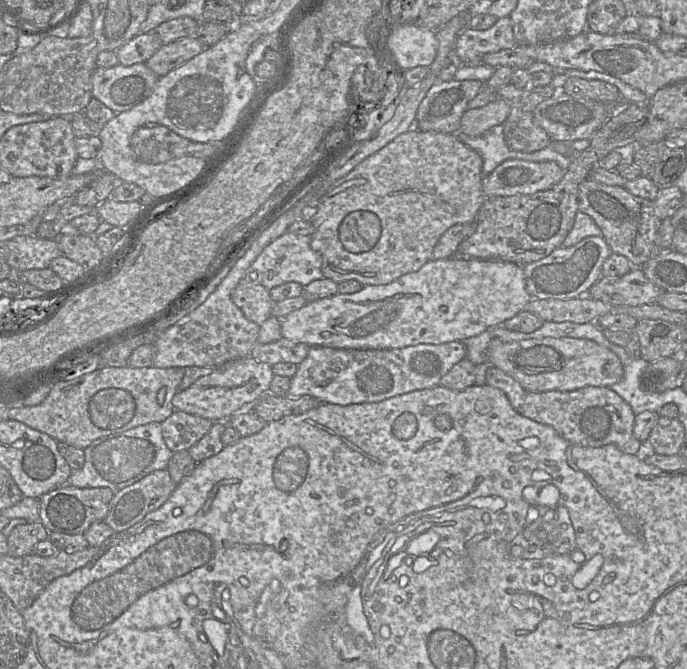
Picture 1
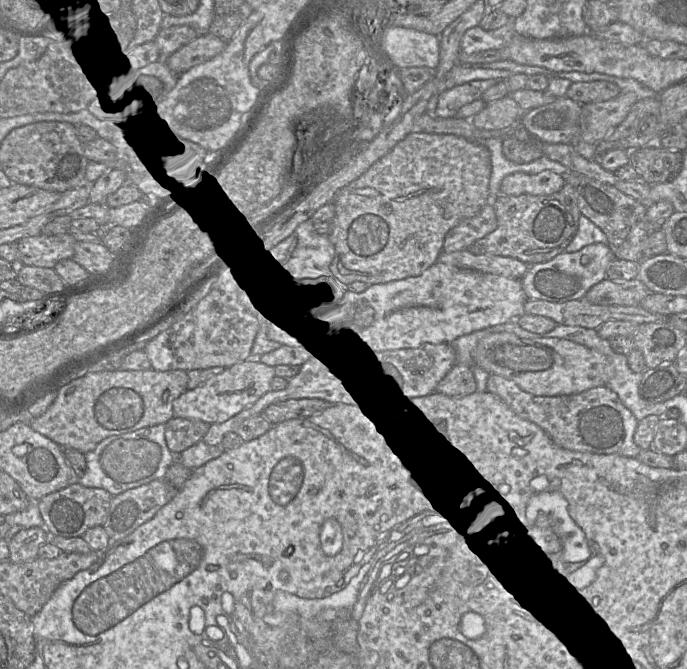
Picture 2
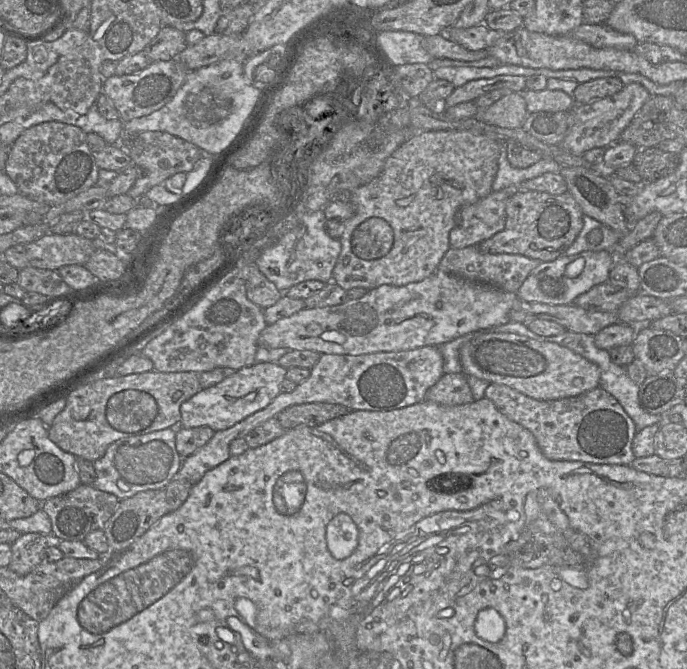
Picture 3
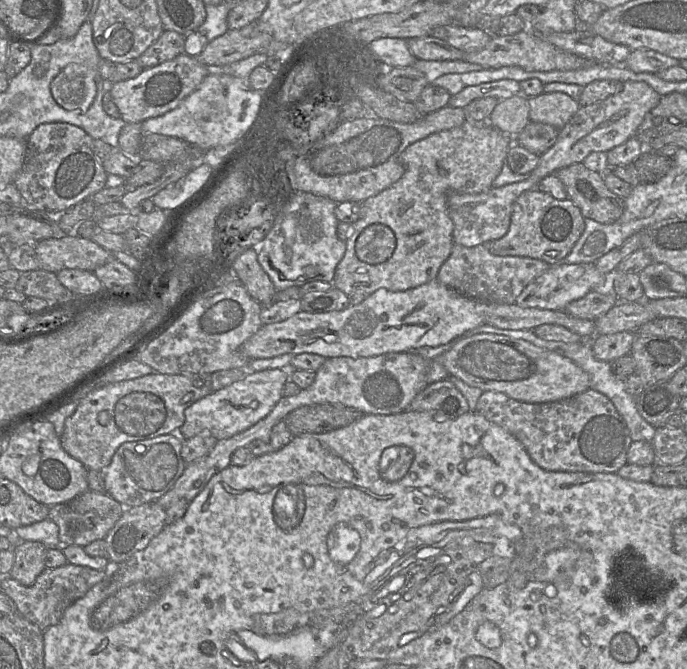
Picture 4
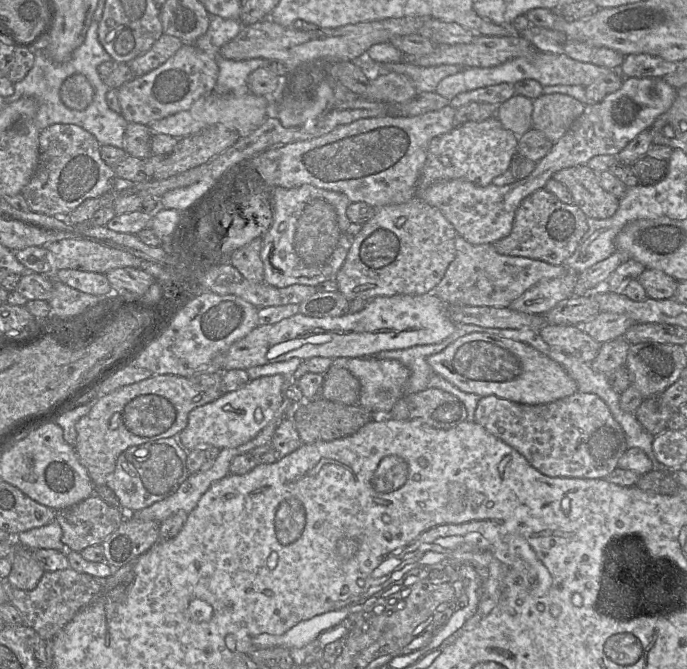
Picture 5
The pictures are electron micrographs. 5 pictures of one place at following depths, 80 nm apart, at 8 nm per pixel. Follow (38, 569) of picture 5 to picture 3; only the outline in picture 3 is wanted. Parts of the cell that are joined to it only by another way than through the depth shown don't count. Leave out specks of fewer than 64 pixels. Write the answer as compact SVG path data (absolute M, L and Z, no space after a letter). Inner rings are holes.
M41 533L21 534L12 544L12 558L8 566L19 575L27 575L41 562L43 550L51 544L52 537Z

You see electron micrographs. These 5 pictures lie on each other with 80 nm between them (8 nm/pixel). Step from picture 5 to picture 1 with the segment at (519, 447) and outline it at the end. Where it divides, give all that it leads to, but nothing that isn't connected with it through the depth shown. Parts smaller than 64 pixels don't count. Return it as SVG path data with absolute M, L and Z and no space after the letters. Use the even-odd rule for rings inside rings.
M490 366L486 374L487 385L502 391L512 407L522 416L546 424L568 442L583 447L616 445L623 453L642 457L647 445L635 438L635 413L631 406L610 387L586 386L573 391L530 392L514 378L497 367Z

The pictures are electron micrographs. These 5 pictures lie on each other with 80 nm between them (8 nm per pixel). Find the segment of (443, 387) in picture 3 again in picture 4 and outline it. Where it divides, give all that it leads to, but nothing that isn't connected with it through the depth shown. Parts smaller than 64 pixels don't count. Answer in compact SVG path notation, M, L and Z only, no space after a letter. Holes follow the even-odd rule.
M450 378L428 384L411 401L406 410L426 412L436 421L454 420L469 411L464 395Z

